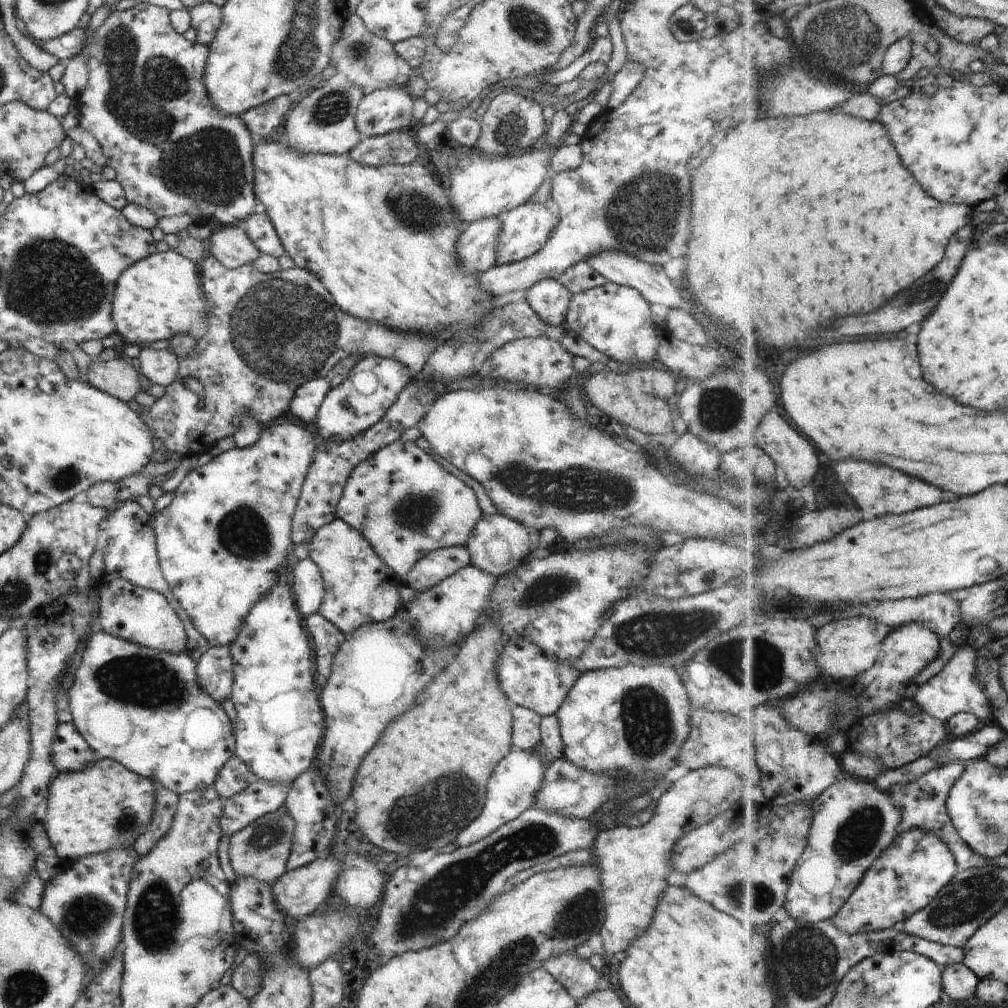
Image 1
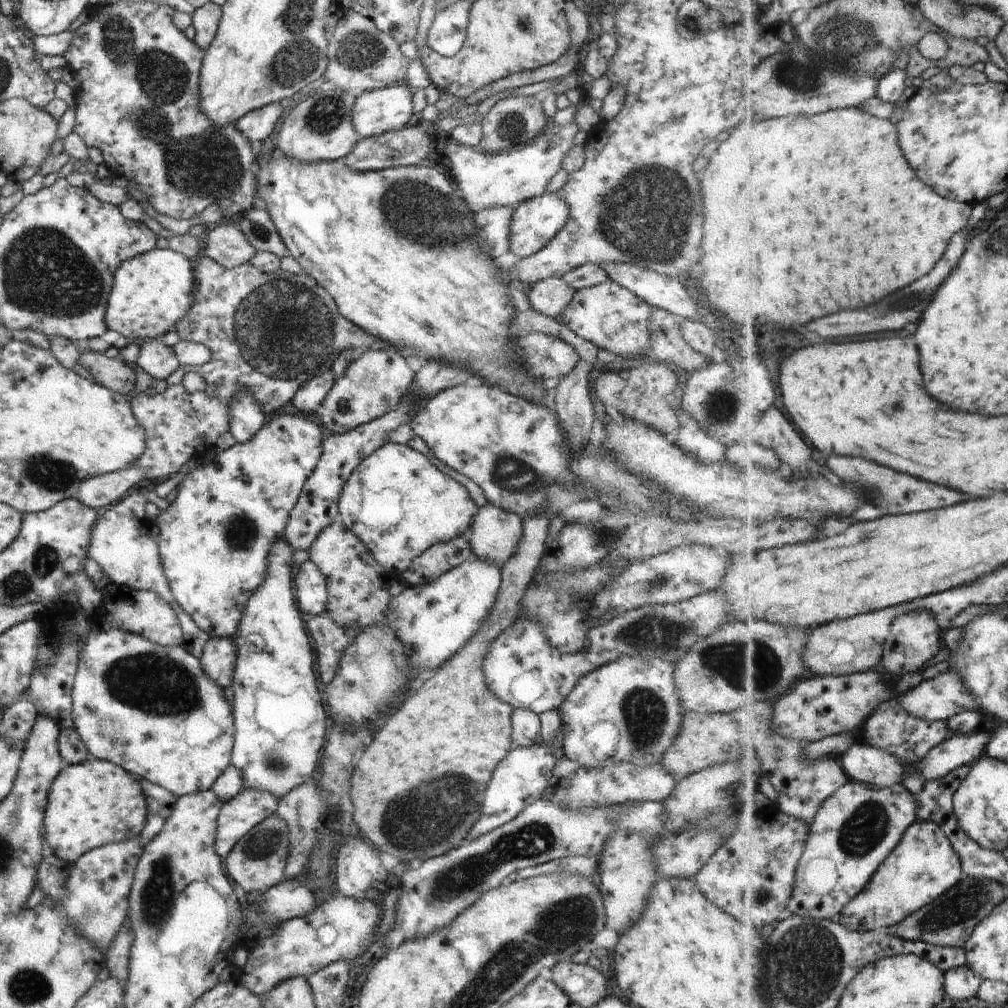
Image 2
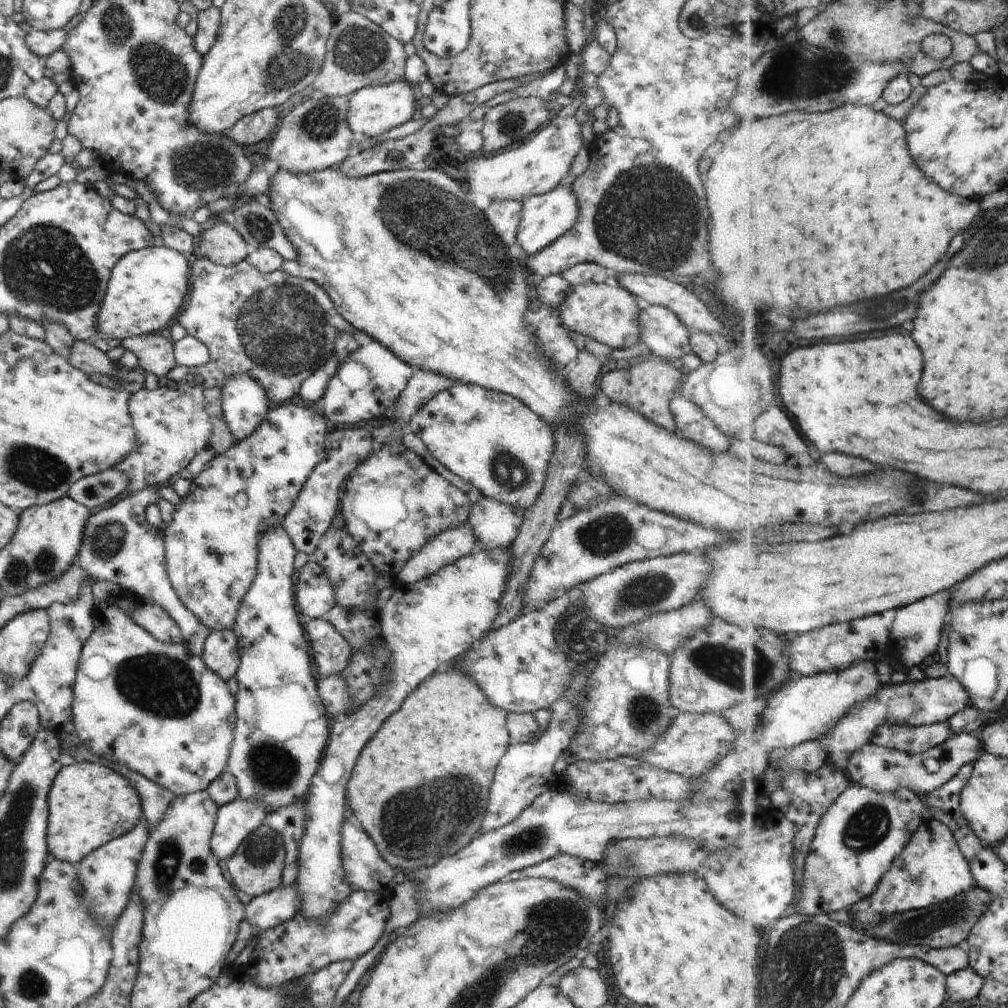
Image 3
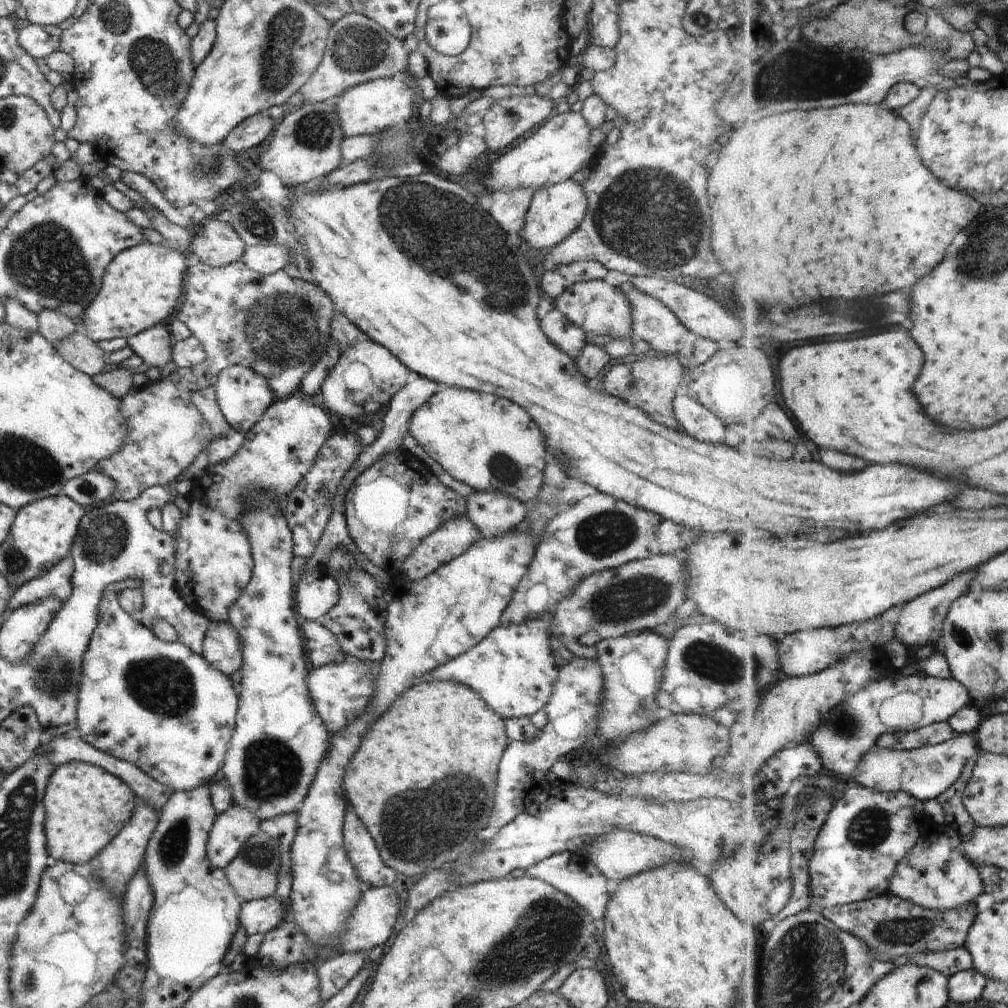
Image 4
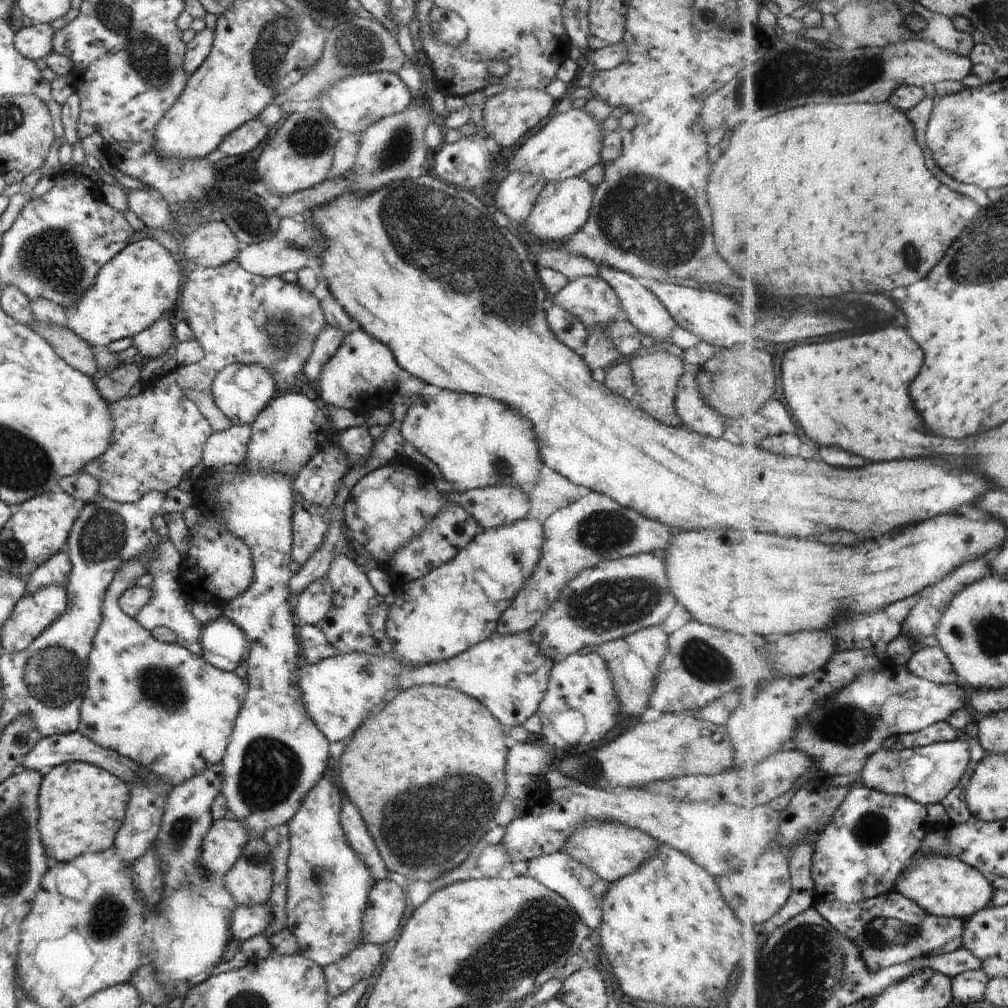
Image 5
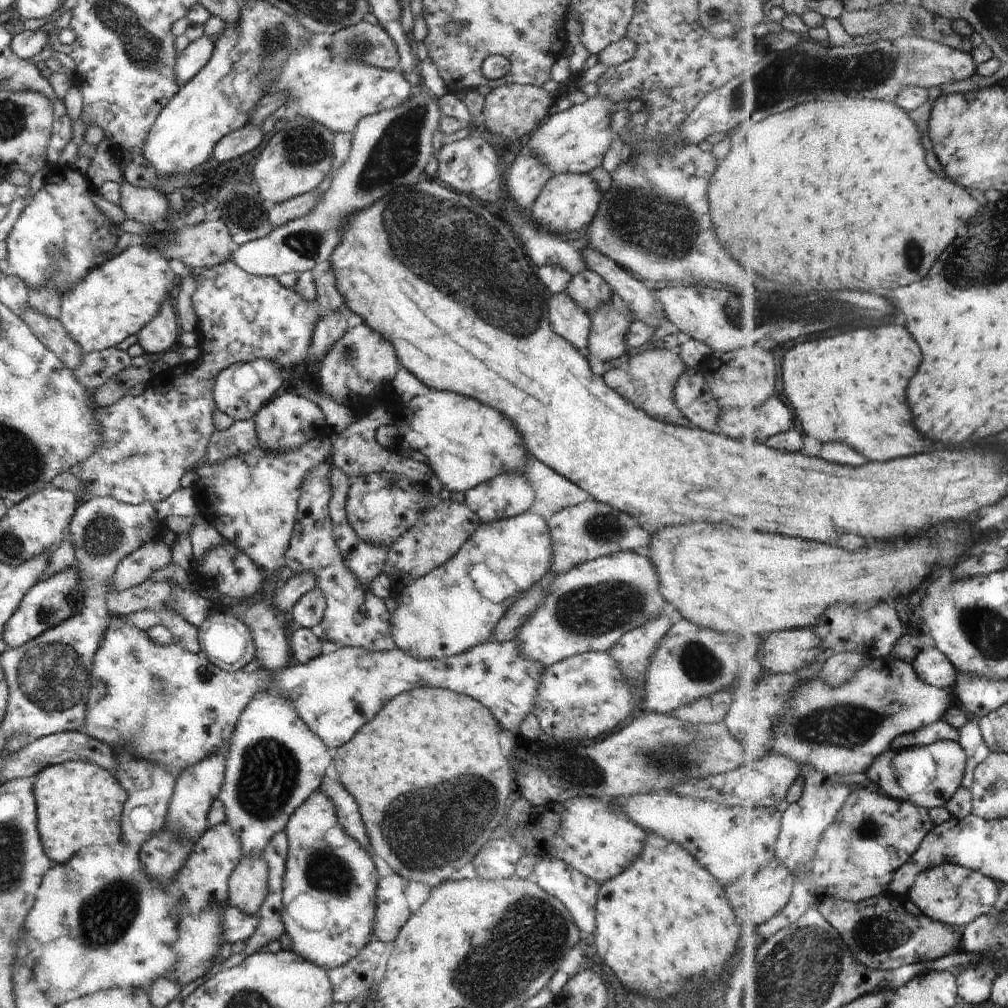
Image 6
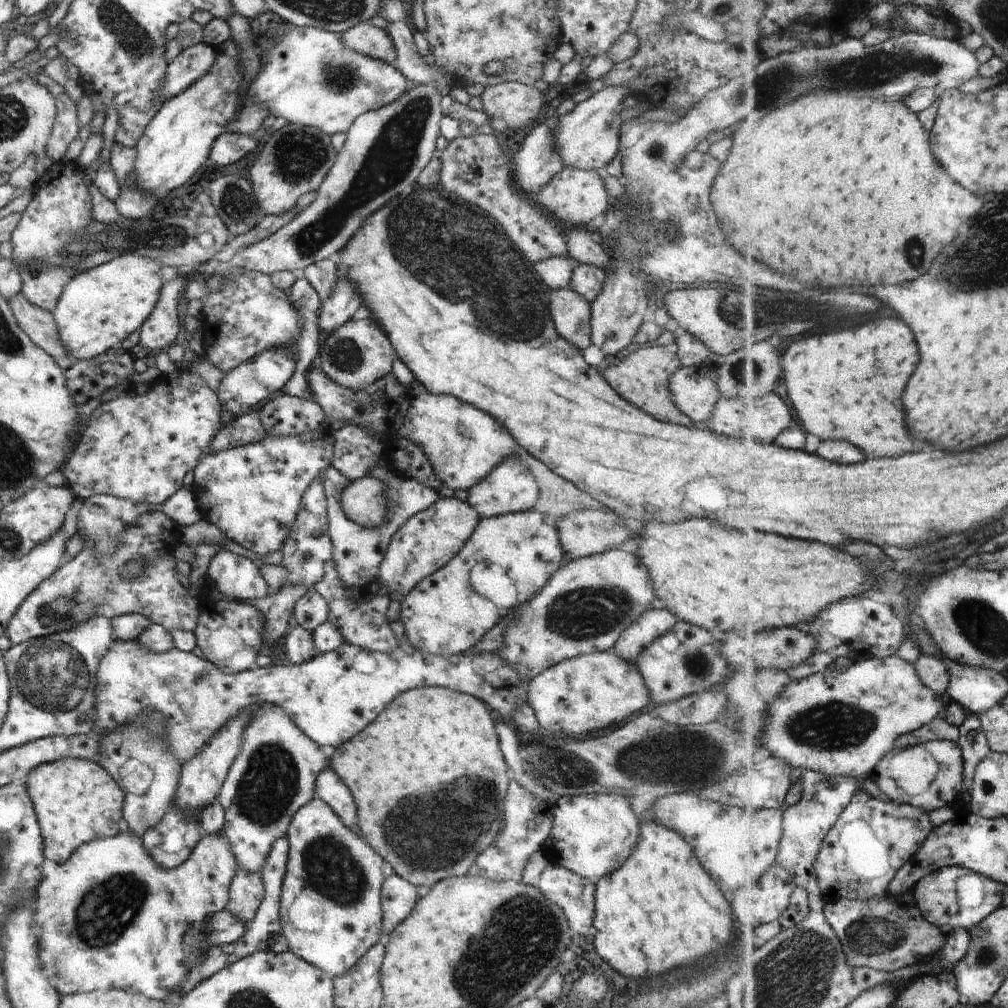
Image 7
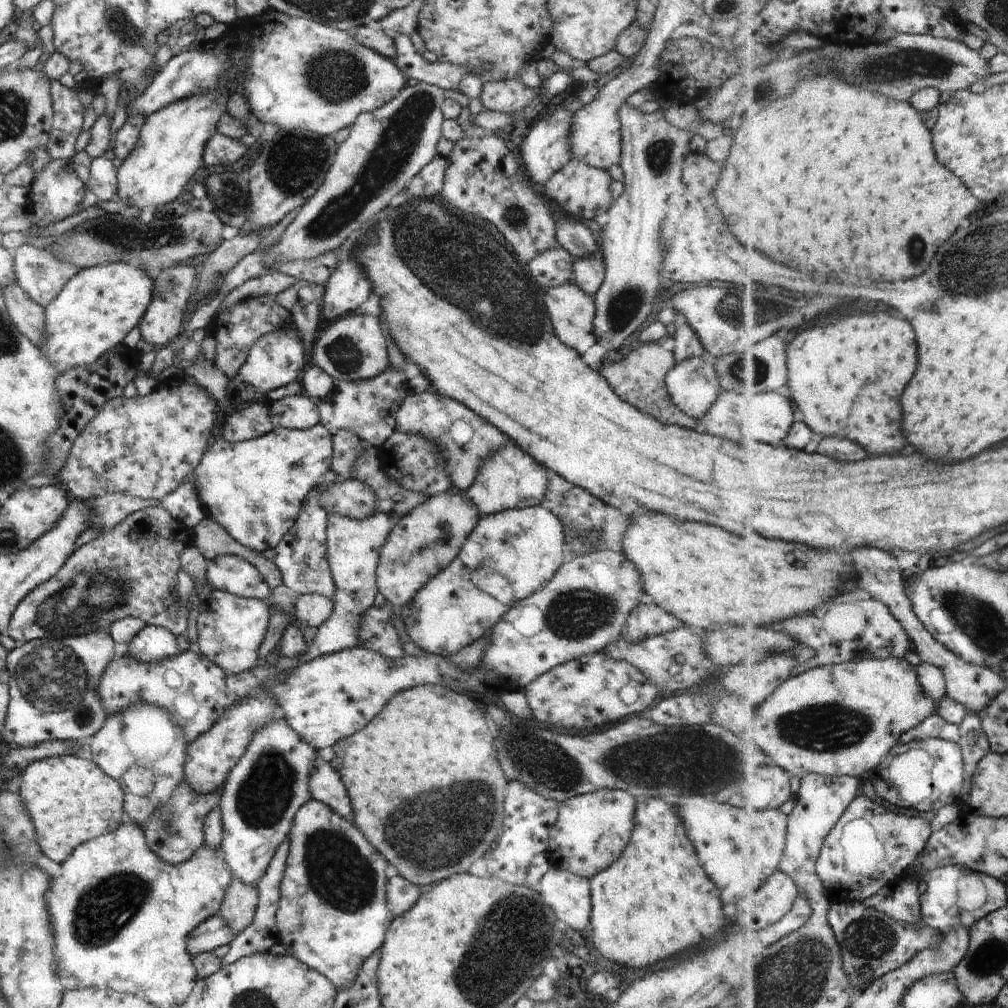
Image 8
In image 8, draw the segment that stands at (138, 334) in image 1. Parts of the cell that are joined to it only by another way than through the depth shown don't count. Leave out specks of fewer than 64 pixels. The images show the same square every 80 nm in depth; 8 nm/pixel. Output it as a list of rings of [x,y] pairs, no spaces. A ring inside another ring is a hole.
[[[115,262],[105,265],[86,267],[75,274],[45,306],[45,340],[38,347],[51,365],[62,374],[74,367],[83,367],[97,361],[108,350],[121,345],[126,334],[139,325],[143,314],[152,302],[153,278],[146,269],[127,262]]]

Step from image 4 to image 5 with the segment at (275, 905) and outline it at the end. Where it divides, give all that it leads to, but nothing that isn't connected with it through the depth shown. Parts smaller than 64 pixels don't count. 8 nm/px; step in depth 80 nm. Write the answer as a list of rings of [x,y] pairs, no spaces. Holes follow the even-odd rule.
[[[266,903],[260,906],[242,906],[236,905],[236,908],[230,912],[230,938],[236,942],[243,942],[260,935],[270,924],[270,910]]]

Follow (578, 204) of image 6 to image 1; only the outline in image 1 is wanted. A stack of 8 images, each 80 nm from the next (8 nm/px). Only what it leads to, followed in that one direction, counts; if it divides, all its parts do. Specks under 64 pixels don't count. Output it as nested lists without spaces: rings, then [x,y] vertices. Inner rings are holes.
[[[523,203],[499,216],[501,229],[499,230],[496,265],[509,265],[533,255],[544,246],[548,234],[552,231],[555,219],[549,210],[540,203]]]

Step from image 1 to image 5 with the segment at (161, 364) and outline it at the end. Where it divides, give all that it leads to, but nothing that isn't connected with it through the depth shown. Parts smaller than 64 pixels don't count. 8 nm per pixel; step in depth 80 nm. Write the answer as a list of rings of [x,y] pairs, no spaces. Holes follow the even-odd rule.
[[[165,315],[154,322],[150,328],[136,335],[131,347],[136,348],[146,360],[146,358],[157,359],[164,356],[172,351],[176,343],[174,325],[168,315]]]

